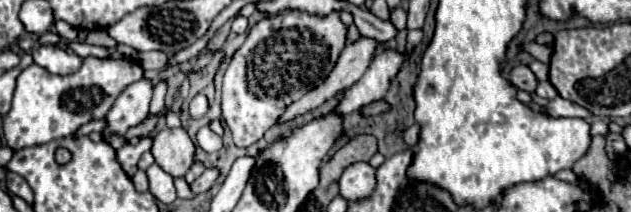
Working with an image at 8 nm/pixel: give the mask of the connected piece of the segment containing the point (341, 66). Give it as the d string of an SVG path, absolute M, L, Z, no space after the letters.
M361 37L355 43L349 43L341 51L339 59L337 59L333 71L327 75L327 79L319 87L311 89L307 95L303 95L303 99L299 99L291 107L287 107L287 111L281 115L279 121L289 121L297 115L313 111L315 107L319 107L323 101L333 97L335 93L349 89L353 83L357 83L361 79L361 75L367 71L375 47L377 47L377 41L367 39L367 37Z

